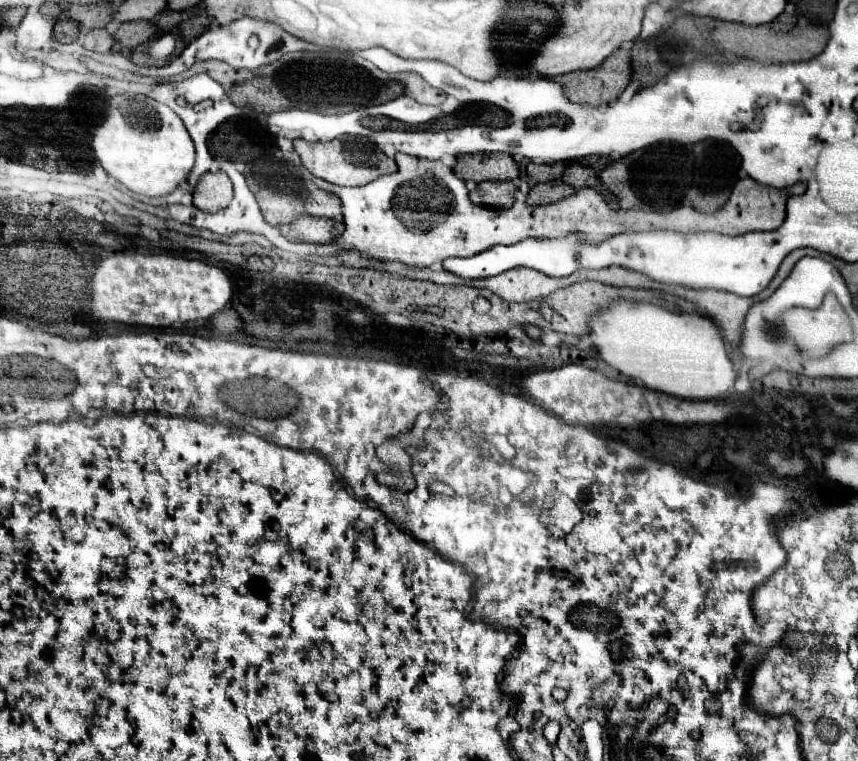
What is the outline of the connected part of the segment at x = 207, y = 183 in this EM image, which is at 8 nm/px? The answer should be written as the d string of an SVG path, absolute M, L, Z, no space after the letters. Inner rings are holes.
M224 171L204 173L194 189L194 205L206 213L220 211L232 201L232 181Z

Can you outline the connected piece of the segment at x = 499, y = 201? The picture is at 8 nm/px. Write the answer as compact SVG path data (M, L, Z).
M484 181L470 191L470 199L484 207L508 209L514 203L514 191L516 187L512 181Z

